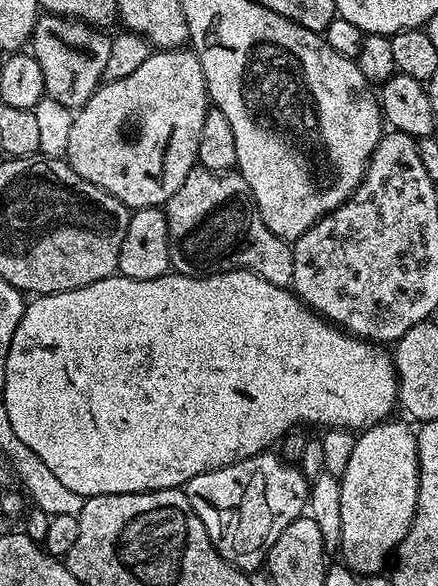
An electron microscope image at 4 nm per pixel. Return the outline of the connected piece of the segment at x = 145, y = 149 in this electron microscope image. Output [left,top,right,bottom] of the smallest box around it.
[66,50,208,209]

